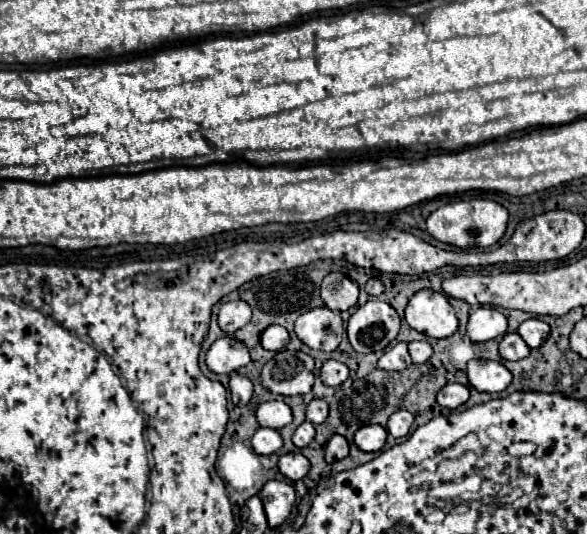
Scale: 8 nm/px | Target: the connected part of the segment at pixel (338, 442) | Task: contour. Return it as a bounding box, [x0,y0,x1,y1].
[325,435,349,463]

